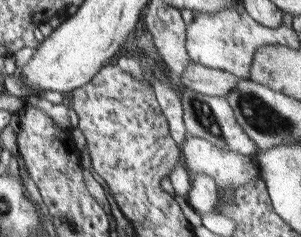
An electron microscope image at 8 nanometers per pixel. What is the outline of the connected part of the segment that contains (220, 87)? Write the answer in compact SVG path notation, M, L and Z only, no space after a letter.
M192 63L187 66L185 73L180 78L180 82L195 92L207 96L221 96L225 97L239 83L239 78L233 74L224 72L223 70L216 70L206 68L202 64Z

